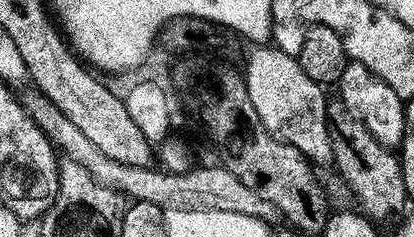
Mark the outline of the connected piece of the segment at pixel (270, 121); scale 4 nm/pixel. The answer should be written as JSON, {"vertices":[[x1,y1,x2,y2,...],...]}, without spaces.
{"vertices":[[259,43,247,53,247,69,245,68,247,79,247,90,249,99,253,103,253,111,261,115,261,123,275,137,280,137,285,143,297,147,303,156,316,166,323,165,332,160,331,153,331,131,329,124,329,97,326,97,324,86,319,85,309,75,305,75,303,68,299,66,298,57,290,57,285,51,276,49,267,43]]}

